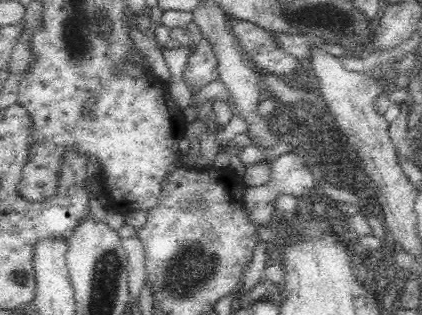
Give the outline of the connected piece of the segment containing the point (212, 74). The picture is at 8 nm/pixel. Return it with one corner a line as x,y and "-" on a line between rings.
202,39
192,51
182,78
191,92
197,92
209,82
218,79
217,68
219,63
209,41

